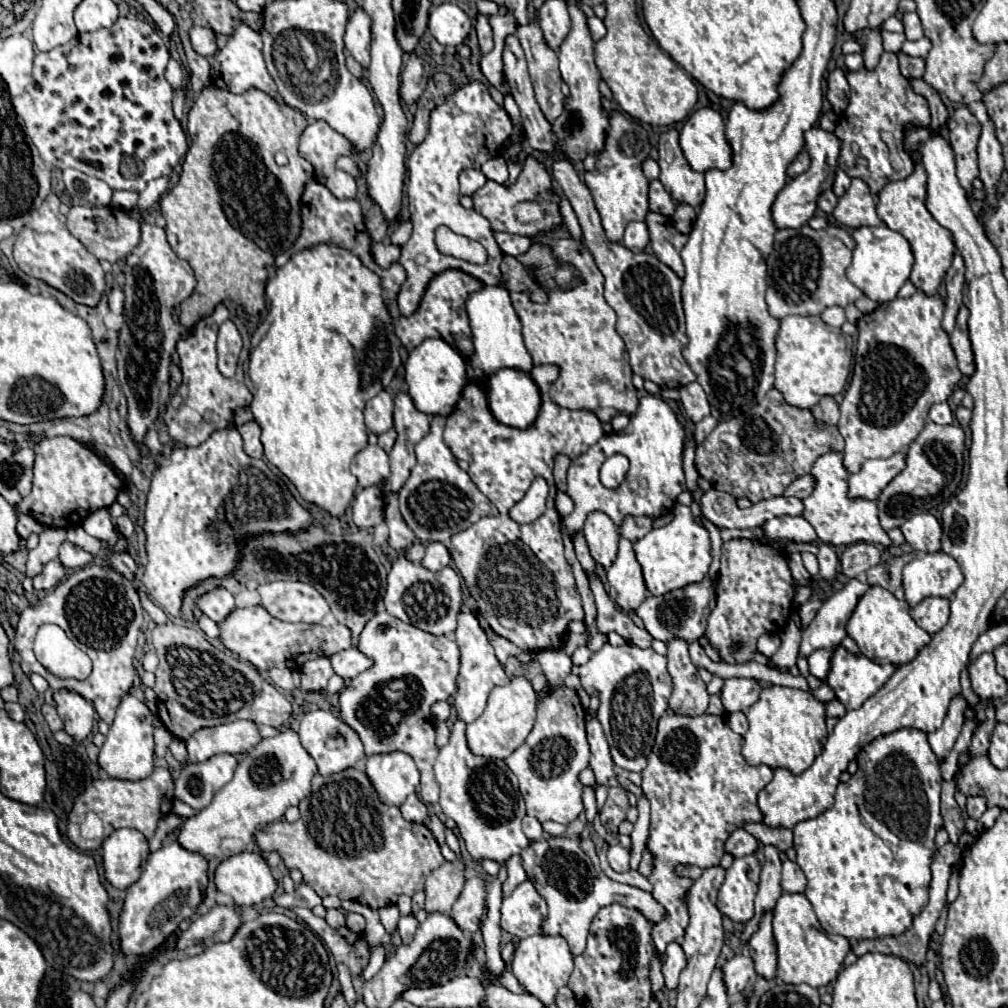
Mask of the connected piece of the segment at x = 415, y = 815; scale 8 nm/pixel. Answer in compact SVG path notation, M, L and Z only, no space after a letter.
M411 793L411 795L405 799L405 802L400 806L400 811L407 821L417 821L417 823L421 823L421 821L425 821L425 817L427 817L427 813L425 813L425 803L419 799L416 793Z

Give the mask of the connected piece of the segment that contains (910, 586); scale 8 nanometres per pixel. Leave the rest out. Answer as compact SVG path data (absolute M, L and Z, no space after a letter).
M945 551L915 557L903 569L905 599L913 607L925 597L951 597L963 583L959 563Z

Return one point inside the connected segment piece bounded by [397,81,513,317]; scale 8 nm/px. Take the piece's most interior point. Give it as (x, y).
(468, 127)

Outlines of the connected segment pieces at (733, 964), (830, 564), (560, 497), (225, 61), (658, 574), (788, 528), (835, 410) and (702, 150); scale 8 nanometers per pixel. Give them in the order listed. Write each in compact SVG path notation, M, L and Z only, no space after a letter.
M735 955L721 969L725 975L727 995L731 1001L735 1001L741 995L741 991L751 983L751 979L755 977L753 959L749 955Z
M819 543L819 553L817 553L817 561L819 561L819 577L825 579L825 581L833 581L835 575L837 575L837 563L839 563L839 557L837 553L833 551L831 545L827 543Z
M559 491L557 493L557 497L555 497L555 507L557 507L557 511L559 511L559 515L569 515L571 511L573 511L573 507L575 507L575 503L573 503L573 499L567 495L567 493L563 493L563 491Z
M239 23L235 27L235 33L229 35L227 43L223 49L219 49L213 57L213 69L217 69L223 77L223 81L227 83L227 89L231 93L245 93L247 89L261 89L269 95L275 95L277 87L265 67L265 61L263 61L263 55L261 55L261 35L259 31L253 31L249 25L245 23Z
M675 505L675 517L661 529L651 529L643 539L633 543L637 561L643 567L645 585L653 595L665 595L669 591L699 583L705 579L711 565L711 539L709 531L699 525L685 505Z
M785 515L781 519L771 519L771 521L765 521L763 523L763 531L765 531L765 537L761 541L795 541L795 543L811 543L811 541L817 541L817 533L815 529L811 527L811 523L797 515L797 517L791 517L791 515Z
M825 395L825 399L821 399L821 403L817 403L817 407L811 409L811 413L817 419L817 423L837 425L837 421L839 421L839 403L835 401L835 397Z
M709 107L695 111L685 121L679 145L697 173L705 173L709 169L725 171L733 163L733 149L725 139L725 123L721 115Z

